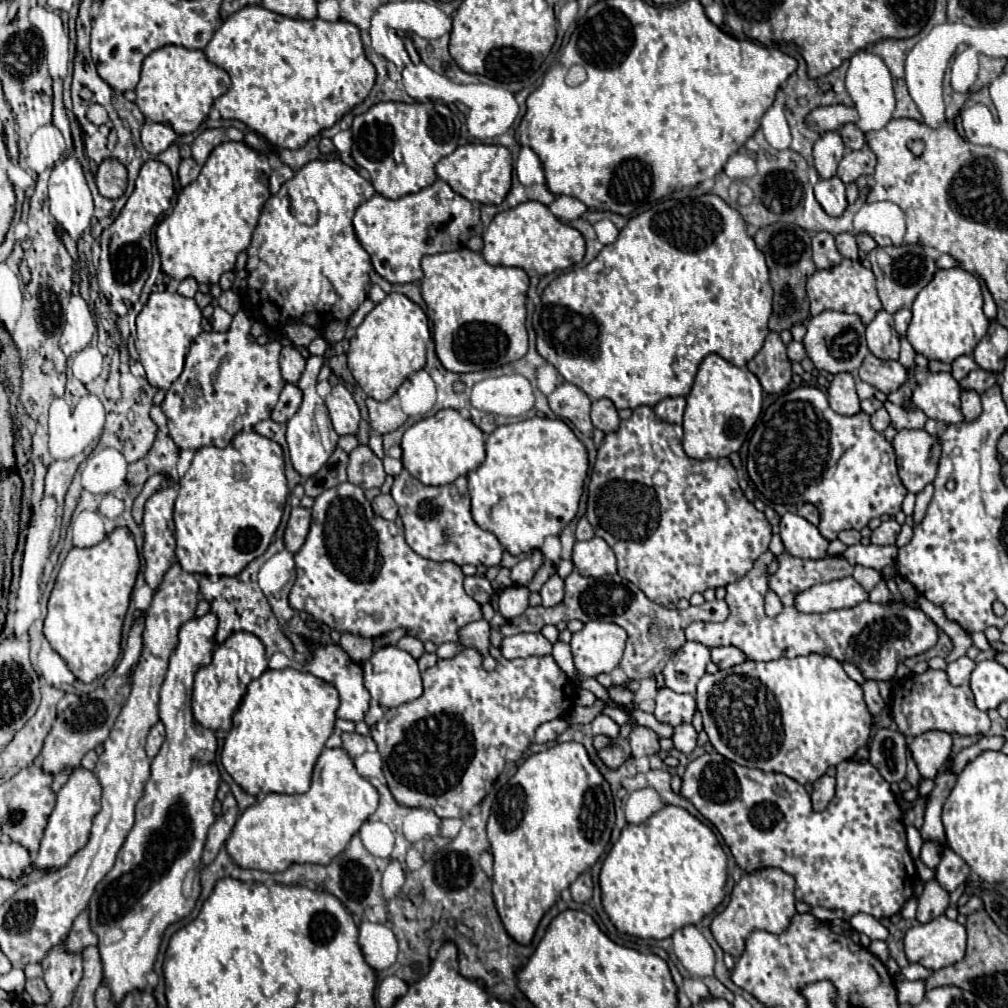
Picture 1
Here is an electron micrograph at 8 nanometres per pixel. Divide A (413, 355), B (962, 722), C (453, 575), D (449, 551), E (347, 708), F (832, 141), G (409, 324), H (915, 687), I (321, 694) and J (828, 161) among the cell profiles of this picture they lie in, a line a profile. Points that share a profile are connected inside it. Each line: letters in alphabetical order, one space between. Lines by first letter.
A G
B H
C
D
E
F J
I

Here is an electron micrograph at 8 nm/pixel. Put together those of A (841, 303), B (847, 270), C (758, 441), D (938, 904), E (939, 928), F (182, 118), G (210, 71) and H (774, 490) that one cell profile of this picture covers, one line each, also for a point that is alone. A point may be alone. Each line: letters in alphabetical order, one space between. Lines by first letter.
A B
C H
D
E
F G

